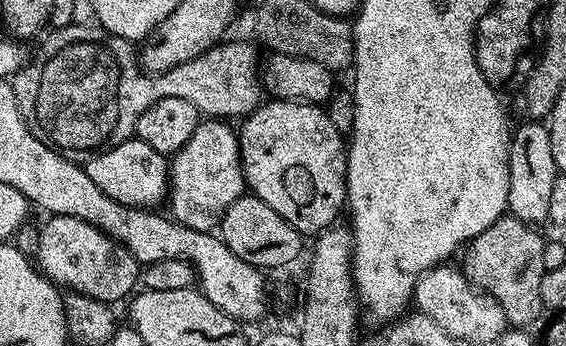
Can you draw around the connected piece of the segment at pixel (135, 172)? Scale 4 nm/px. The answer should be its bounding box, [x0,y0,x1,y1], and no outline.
[88,139,170,207]

